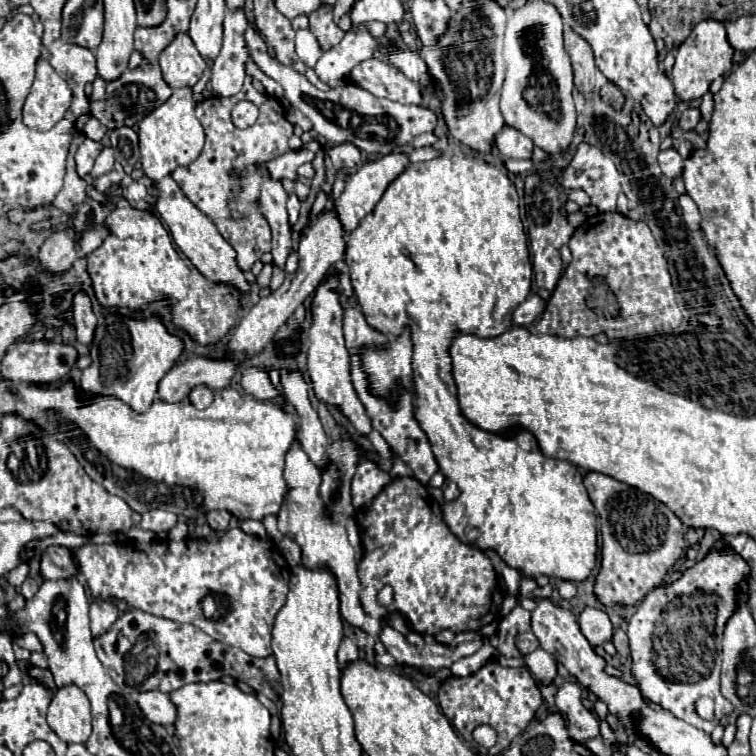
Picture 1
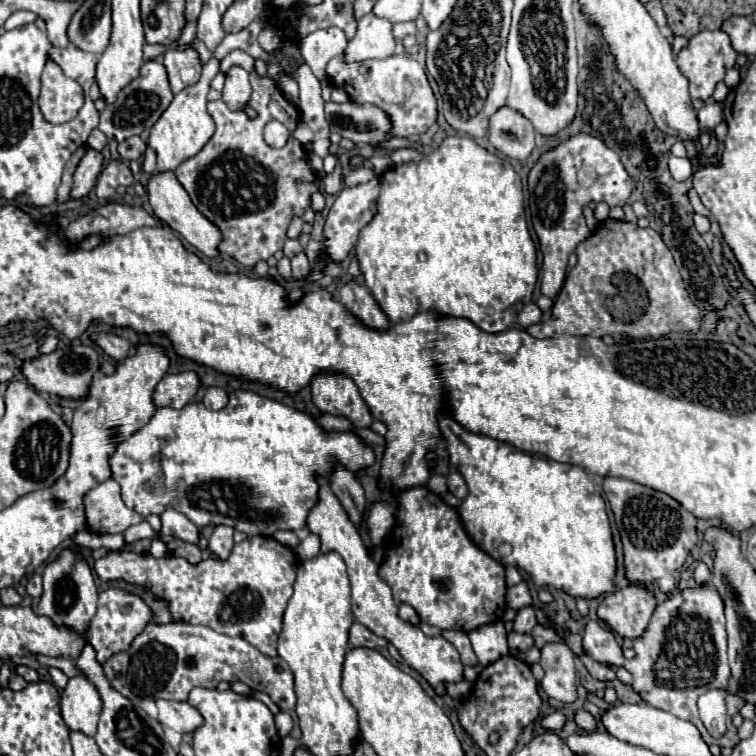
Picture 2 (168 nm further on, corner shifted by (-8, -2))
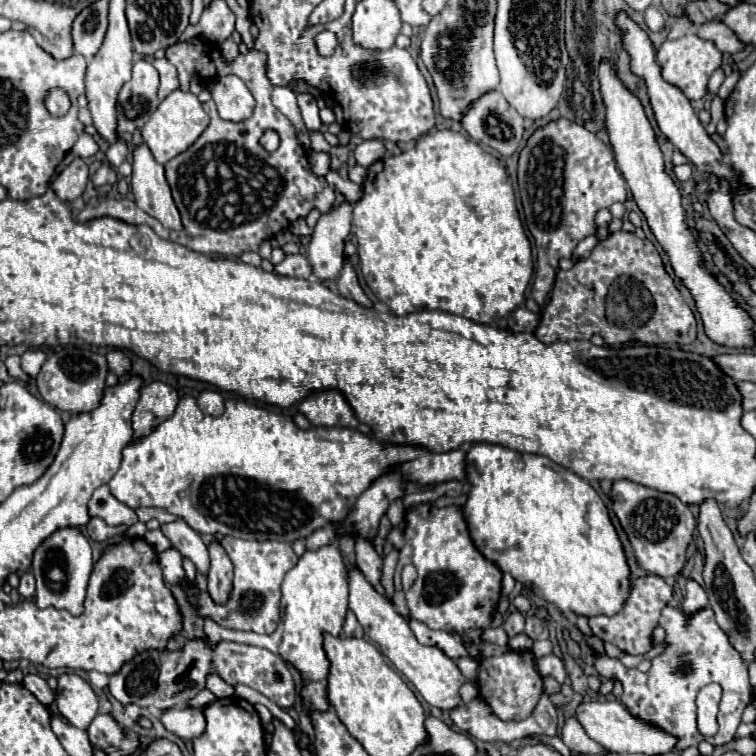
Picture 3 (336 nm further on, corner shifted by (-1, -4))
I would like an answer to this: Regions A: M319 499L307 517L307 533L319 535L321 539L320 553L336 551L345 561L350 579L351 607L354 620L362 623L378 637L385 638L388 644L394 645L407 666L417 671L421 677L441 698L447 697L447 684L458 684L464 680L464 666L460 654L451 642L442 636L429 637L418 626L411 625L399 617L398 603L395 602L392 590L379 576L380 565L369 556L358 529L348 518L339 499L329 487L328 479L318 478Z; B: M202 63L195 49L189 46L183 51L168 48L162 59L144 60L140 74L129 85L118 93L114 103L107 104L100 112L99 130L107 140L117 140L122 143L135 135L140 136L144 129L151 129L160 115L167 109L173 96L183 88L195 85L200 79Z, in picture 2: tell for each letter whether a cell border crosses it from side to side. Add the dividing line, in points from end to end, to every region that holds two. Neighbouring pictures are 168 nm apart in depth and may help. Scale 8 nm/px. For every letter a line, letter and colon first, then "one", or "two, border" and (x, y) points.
A: one
B: two, border (161, 59), (161, 64), (166, 71), (169, 88), (174, 93)

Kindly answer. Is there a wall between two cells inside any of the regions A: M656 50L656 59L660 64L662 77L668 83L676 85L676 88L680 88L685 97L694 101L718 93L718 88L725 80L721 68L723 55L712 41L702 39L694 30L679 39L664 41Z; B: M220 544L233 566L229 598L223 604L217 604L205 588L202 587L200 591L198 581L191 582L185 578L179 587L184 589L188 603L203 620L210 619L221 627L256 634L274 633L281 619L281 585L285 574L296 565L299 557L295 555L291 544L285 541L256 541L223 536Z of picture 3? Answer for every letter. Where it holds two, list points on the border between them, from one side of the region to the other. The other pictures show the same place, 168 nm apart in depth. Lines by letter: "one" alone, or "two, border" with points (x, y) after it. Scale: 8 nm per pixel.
A: two, border (720, 68), (709, 77), (706, 86), (708, 94)
B: one

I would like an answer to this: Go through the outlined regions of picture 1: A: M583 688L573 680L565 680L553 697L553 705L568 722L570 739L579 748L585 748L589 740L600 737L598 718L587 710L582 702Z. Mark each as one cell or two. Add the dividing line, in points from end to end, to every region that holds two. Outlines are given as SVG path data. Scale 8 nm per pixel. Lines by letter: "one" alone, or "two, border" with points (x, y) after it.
A: one

